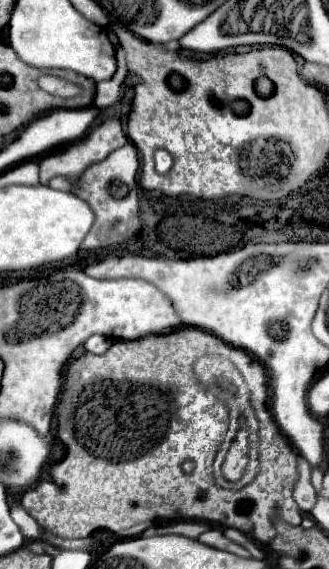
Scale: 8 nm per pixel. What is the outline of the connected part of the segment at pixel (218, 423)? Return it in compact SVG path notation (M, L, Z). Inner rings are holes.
M186 327L186 329L172 331L168 335L148 335L136 341L114 341L104 355L84 353L80 359L68 365L62 397L56 407L56 421L58 421L56 437L66 445L64 459L50 465L50 467L58 467L58 487L50 487L50 495L46 495L46 479L38 481L36 485L32 485L28 491L22 493L20 503L38 521L42 529L64 539L88 537L98 529L118 533L134 527L136 523L164 517L164 519L214 521L224 527L238 529L260 543L268 543L276 535L276 529L272 525L274 519L284 519L290 525L300 525L302 515L292 497L294 485L298 481L296 453L288 443L288 439L278 431L266 401L268 401L268 385L266 385L264 367L256 359L252 359L246 351L238 351L236 347L230 347L226 341L202 329ZM204 355L222 355L226 359L204 357ZM194 373L202 385L194 379ZM220 377L236 385L236 391L240 393L238 401L230 401L224 395L224 391L216 385L216 379ZM240 415L246 419L246 427L250 431L250 453L248 453L250 463L244 477L238 479L236 483L230 483L222 477L220 465L222 461L226 461L228 449L236 439ZM258 421L260 421L260 461L258 461ZM184 463L192 463L192 471L186 471Z

